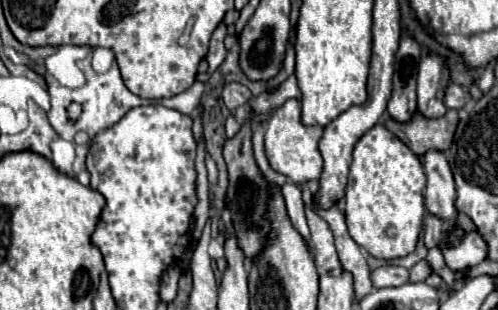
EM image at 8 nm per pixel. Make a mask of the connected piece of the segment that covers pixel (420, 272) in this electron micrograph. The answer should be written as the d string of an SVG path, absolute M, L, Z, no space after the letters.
M421 259L417 265L411 267L411 281L413 281L413 283L417 283L417 281L425 281L431 273L433 273L433 269L429 267L427 259Z

